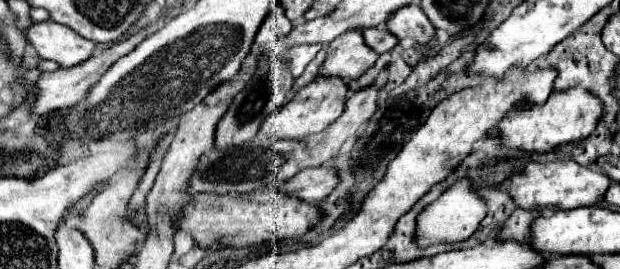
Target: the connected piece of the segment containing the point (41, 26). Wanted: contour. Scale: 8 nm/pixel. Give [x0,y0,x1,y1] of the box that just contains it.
[27,21,97,67]

